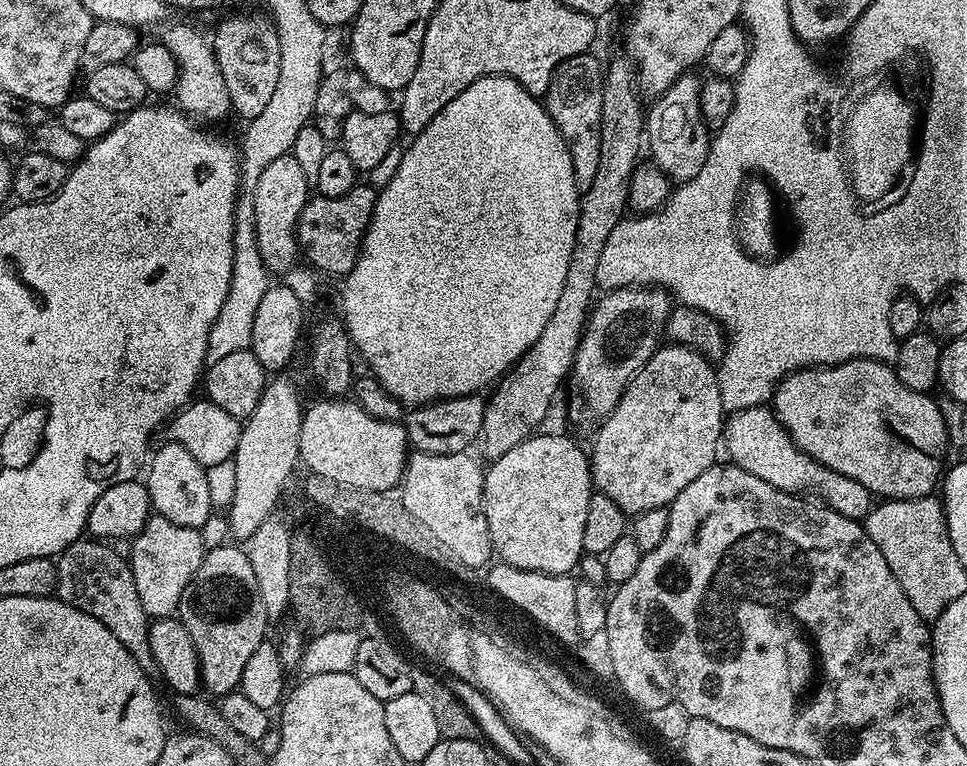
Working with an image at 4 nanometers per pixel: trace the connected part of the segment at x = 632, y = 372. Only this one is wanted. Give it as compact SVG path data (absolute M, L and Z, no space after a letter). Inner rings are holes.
M659 286L614 288L603 295L589 311L572 363L570 376L576 379L580 393L573 398L568 412L576 424L599 425L618 406L628 383L661 347L664 327L674 307L673 297Z

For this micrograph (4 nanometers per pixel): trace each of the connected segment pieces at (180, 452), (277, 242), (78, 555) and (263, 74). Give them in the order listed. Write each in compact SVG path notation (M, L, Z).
M175 442L167 443L162 445L157 452L155 449L151 453L150 463L147 465L149 468L146 483L153 513L178 526L190 526L199 530L206 520L214 514L206 468L200 465L197 459L182 445Z
M289 154L270 162L262 174L258 174L258 182L254 190L254 214L256 215L256 241L262 254L262 262L268 267L269 273L288 272L298 260L298 245L296 242L296 223L310 198L310 172L300 165L300 160L296 154Z
M81 538L66 546L56 562L56 590L55 595L62 602L98 618L130 655L134 662L142 666L142 670L150 678L157 675L156 663L150 654L150 617L146 610L142 610L142 602L138 599L138 590L134 587L132 565L115 552L111 543L95 538Z
M256 12L228 16L221 22L216 36L211 37L212 49L216 51L218 66L226 82L226 91L230 93L232 112L240 115L244 122L258 118L258 114L266 110L278 86L280 33L277 25L267 15L264 16Z

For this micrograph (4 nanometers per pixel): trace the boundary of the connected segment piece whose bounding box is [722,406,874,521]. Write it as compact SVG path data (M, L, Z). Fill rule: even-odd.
M771 407L744 408L741 412L729 415L726 420L722 444L726 452L728 448L727 459L739 466L742 470L754 474L754 478L762 478L762 482L770 482L770 486L774 486L783 492L793 494L808 494L804 492L813 492L817 496L815 499L821 505L833 508L835 512L842 514L842 518L863 521L864 517L874 507L874 497L872 493L866 490L866 486L854 482L854 478L846 478L842 474L838 474L834 470L822 466L814 458L810 458L810 454L802 451L792 441L787 430L780 425L780 419L777 418L775 411Z

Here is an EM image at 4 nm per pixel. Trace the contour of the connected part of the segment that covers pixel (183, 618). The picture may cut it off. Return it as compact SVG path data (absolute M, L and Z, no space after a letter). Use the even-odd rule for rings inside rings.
M225 542L216 549L205 551L202 566L198 566L198 574L182 590L178 618L182 626L186 626L186 634L190 634L190 642L194 642L194 650L200 663L200 683L209 697L219 698L237 691L242 678L242 669L258 646L265 643L270 627L266 614L266 606L262 606L262 594L258 594L258 578L254 578L254 566L250 566L250 558L243 547L231 548Z

